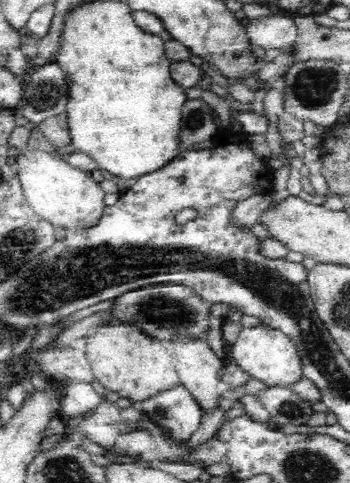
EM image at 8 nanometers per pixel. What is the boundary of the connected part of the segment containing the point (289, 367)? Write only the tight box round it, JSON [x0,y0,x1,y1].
[232,325,302,386]

